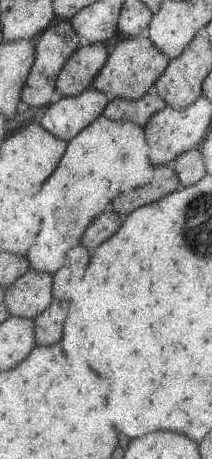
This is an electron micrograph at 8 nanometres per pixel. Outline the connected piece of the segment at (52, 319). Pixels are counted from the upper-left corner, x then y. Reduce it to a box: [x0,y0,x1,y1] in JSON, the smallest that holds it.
[33,299,69,346]

